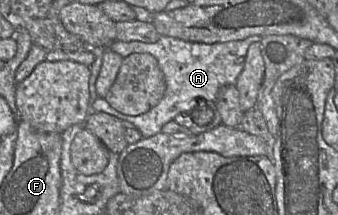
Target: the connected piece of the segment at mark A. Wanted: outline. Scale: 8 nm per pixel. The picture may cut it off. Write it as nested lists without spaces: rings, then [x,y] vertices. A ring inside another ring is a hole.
[[[252,35],[243,40],[219,42],[213,44],[188,42],[181,39],[160,36],[154,43],[141,41],[114,41],[109,49],[123,58],[132,53],[148,53],[154,56],[164,74],[166,91],[160,102],[144,114],[130,116],[122,114],[112,108],[105,98],[98,97],[92,104],[95,112],[105,112],[121,120],[132,123],[139,130],[143,138],[148,138],[161,132],[162,127],[182,112],[194,108],[200,99],[216,100],[221,88],[235,85],[236,80],[244,68],[245,58],[249,46],[254,42],[261,42],[263,37]]]

